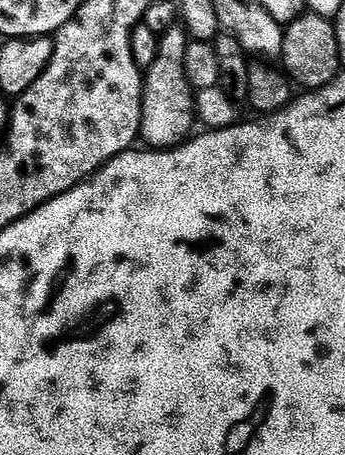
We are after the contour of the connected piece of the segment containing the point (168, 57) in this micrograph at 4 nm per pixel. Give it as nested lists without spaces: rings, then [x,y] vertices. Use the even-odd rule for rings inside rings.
[[[182,25],[164,29],[156,48],[155,59],[145,71],[143,80],[143,115],[139,129],[142,141],[151,148],[174,148],[184,141],[197,126],[195,94],[185,76],[185,48],[189,35]]]

